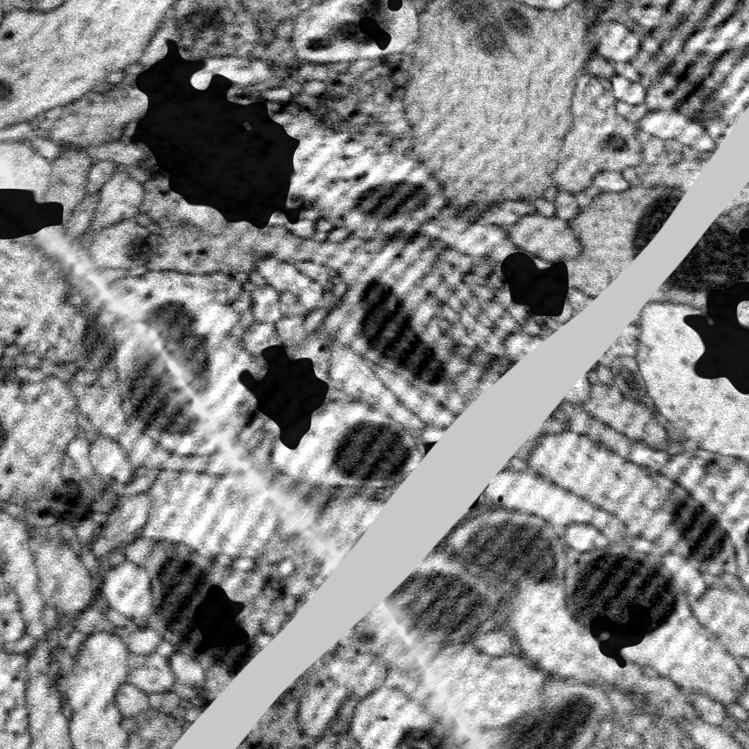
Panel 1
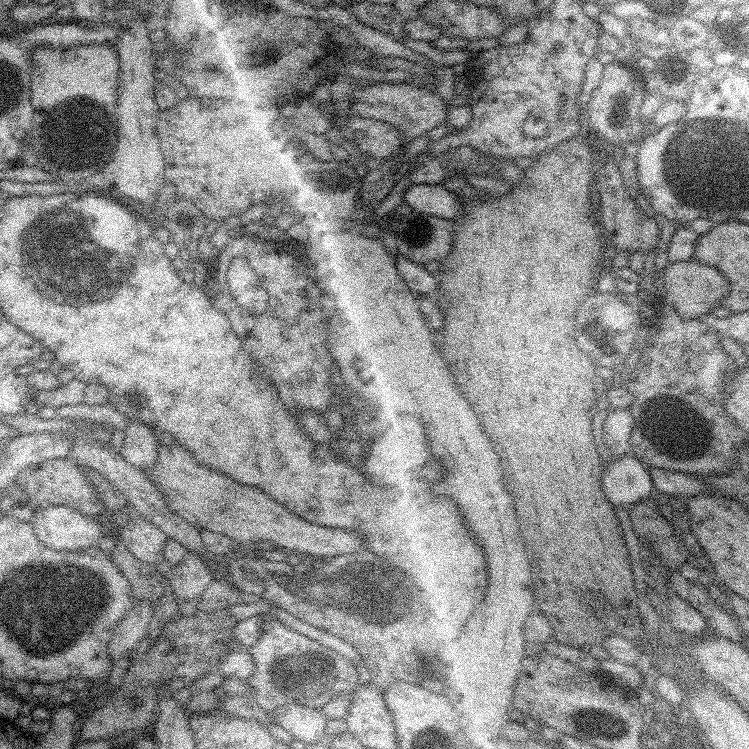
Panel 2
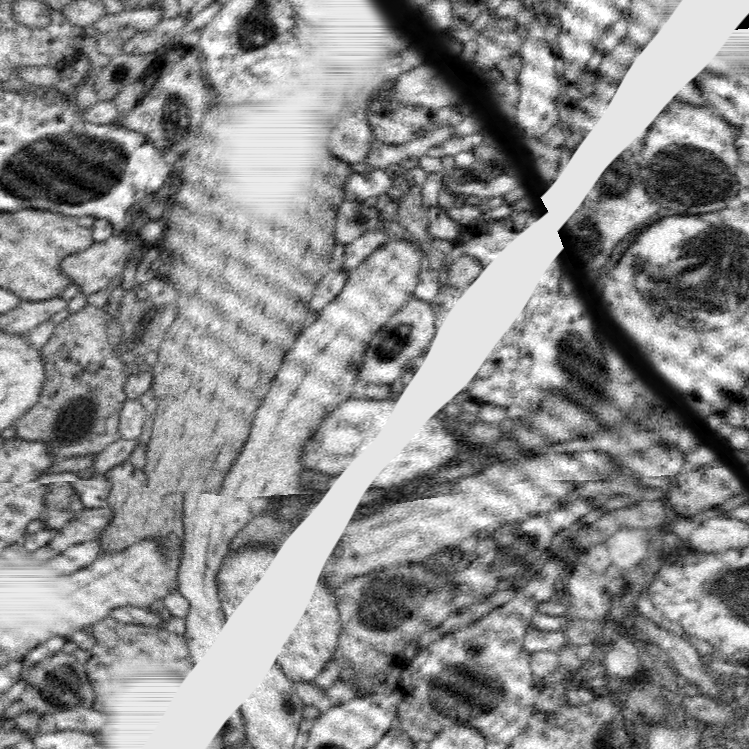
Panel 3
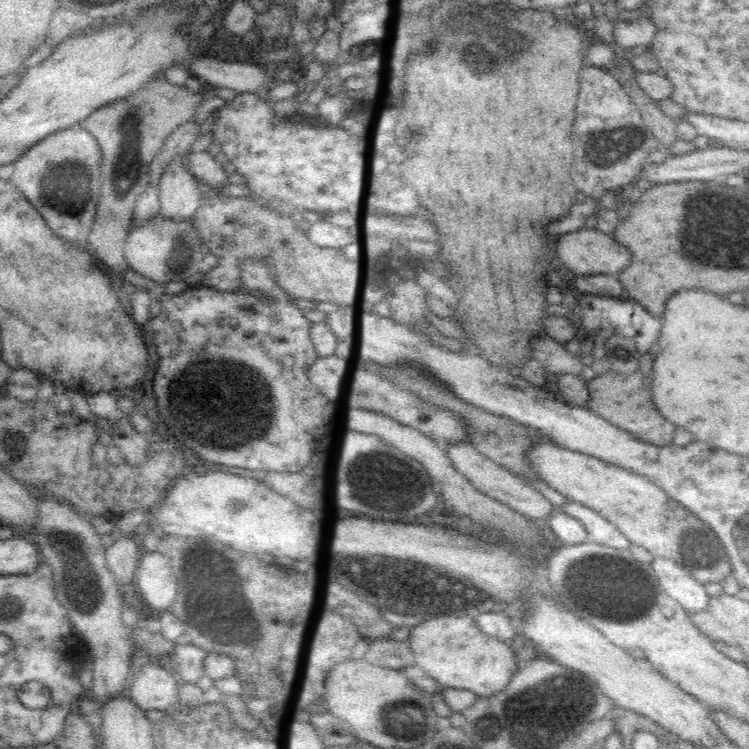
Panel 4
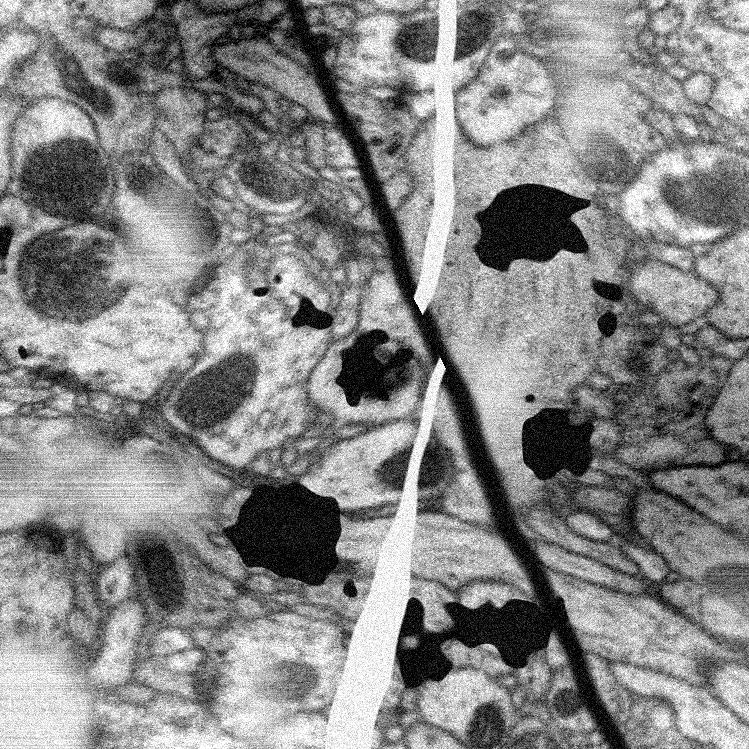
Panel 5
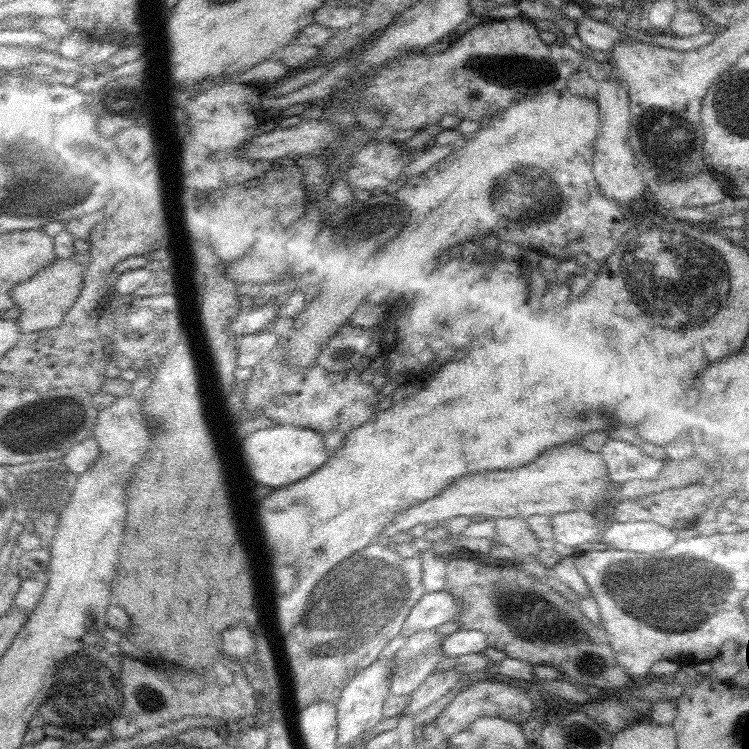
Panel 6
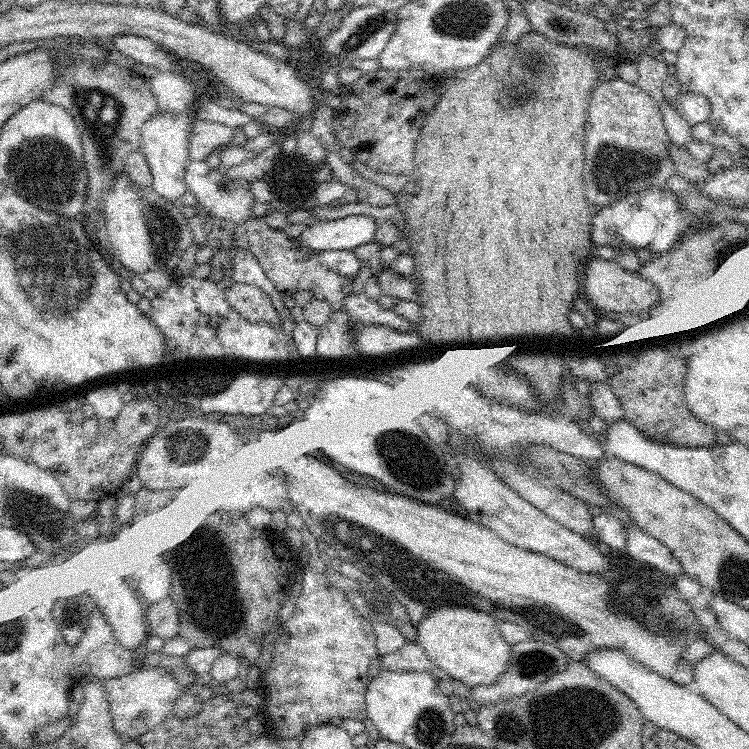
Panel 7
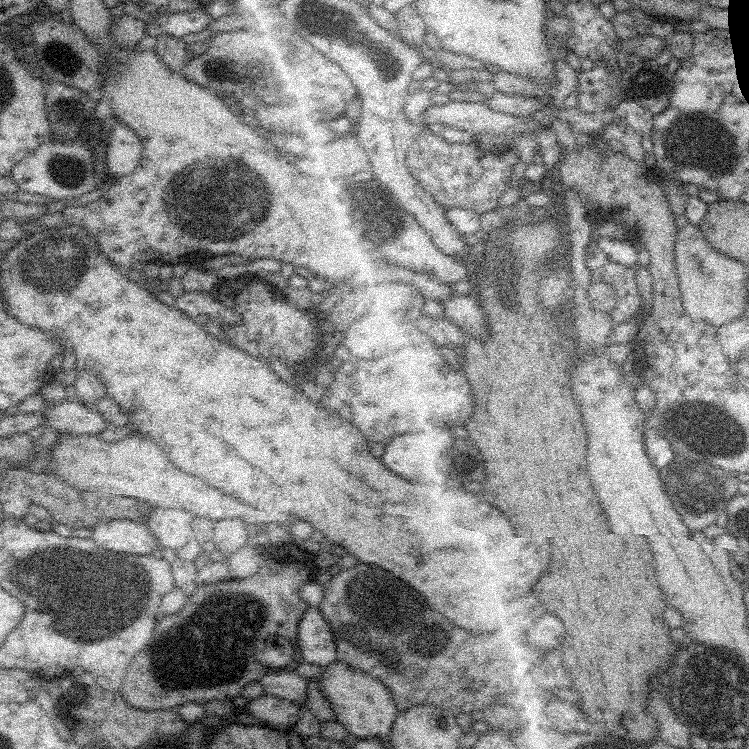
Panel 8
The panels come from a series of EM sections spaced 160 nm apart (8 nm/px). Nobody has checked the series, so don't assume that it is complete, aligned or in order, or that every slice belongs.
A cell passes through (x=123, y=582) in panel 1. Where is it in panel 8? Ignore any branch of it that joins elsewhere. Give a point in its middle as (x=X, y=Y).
(x=173, y=528)

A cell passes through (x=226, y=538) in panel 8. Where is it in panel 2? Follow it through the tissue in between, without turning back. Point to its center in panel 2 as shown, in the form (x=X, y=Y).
(x=187, y=581)

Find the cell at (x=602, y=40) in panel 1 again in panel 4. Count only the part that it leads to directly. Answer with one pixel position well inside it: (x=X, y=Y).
(x=625, y=34)

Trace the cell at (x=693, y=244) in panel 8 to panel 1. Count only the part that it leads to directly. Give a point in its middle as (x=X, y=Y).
(x=548, y=239)

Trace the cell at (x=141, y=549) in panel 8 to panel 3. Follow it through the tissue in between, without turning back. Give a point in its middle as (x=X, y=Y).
(x=720, y=536)

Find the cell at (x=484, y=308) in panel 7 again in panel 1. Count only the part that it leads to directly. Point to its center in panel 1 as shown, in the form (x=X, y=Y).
(x=497, y=82)

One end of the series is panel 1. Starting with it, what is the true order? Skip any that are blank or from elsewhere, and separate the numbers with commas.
1, 4, 7, 5, 3, 2, 6, 8

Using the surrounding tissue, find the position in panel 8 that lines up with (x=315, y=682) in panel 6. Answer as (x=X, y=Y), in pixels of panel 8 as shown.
(x=421, y=680)

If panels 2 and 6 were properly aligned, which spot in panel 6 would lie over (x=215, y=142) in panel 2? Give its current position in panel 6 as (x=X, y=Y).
(x=538, y=150)

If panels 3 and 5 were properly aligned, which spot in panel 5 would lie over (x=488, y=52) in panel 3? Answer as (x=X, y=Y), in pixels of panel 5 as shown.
(x=216, y=18)

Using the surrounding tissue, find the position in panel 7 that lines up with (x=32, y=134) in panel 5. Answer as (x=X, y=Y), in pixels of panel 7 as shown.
(x=15, y=117)

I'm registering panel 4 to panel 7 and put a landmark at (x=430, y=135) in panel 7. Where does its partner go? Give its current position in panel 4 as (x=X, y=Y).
(x=415, y=133)

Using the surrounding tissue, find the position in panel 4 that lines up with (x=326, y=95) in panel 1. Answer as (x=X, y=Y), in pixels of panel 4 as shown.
(x=361, y=110)

